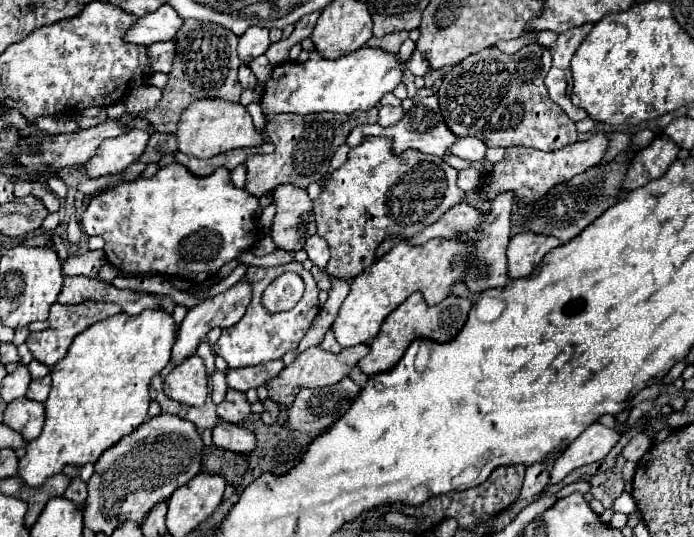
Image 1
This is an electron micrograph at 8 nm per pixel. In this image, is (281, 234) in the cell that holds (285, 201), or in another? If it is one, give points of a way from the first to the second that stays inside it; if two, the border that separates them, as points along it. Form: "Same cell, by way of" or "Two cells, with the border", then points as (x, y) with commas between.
Same cell, by way of (292, 213), (279, 231)

